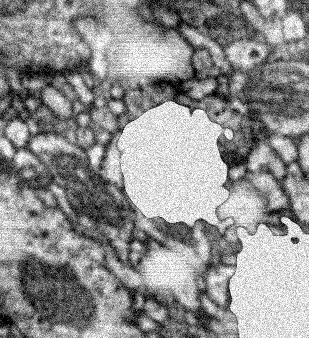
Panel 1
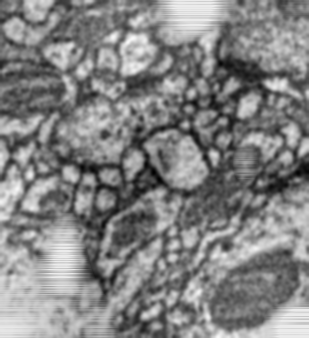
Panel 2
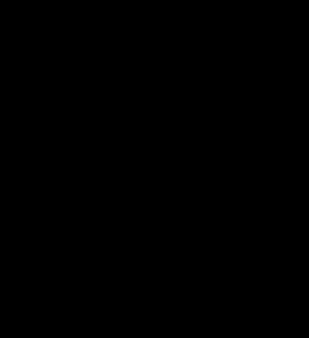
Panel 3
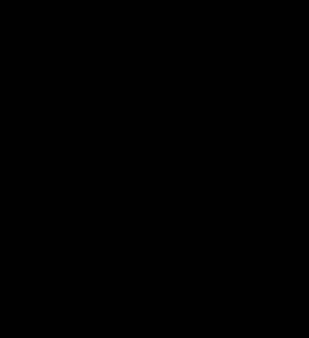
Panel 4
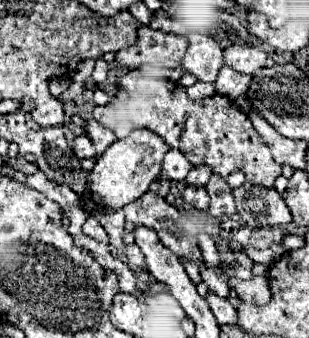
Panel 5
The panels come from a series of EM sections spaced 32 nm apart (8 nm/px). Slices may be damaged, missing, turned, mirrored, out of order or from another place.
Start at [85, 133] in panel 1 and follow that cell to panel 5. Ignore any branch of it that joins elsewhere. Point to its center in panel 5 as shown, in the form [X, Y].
[82, 148]

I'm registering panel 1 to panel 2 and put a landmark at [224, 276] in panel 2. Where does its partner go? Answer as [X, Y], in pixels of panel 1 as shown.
[84, 276]

